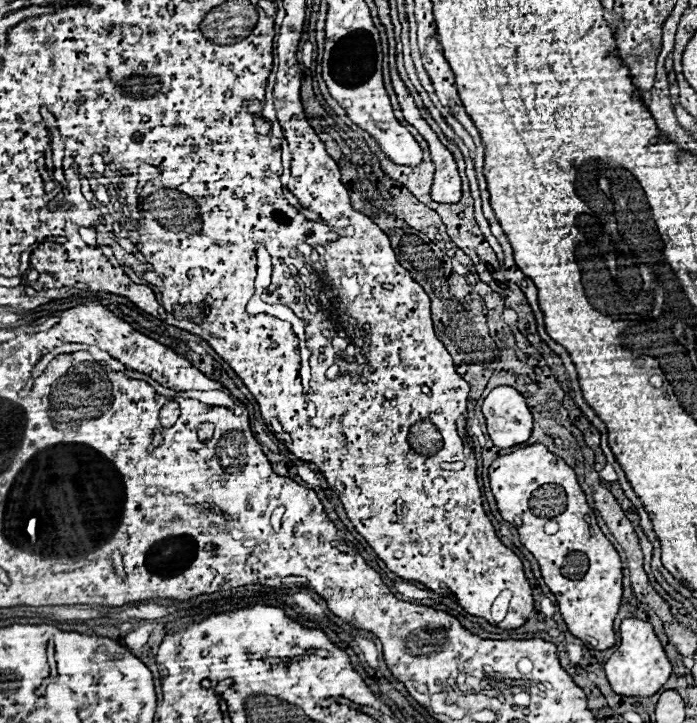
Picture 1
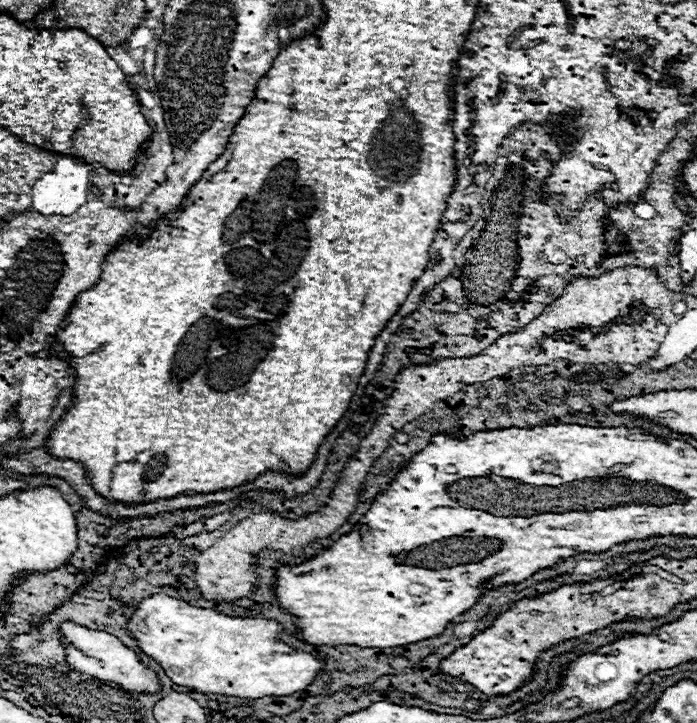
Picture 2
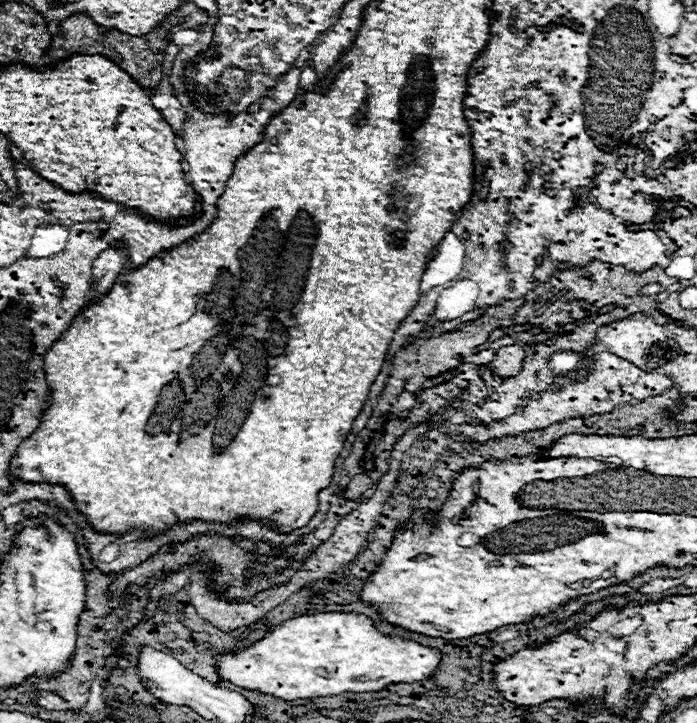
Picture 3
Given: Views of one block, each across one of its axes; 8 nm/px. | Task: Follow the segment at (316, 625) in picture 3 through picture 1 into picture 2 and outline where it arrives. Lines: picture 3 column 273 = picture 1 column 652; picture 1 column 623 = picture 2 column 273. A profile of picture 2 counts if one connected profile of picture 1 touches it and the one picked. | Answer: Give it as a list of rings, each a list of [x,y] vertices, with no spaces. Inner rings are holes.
[[[152,594],[144,598],[134,614],[126,622],[132,638],[138,640],[138,648],[158,662],[164,674],[176,684],[186,686],[200,694],[220,694],[220,696],[236,696],[236,698],[264,698],[264,696],[288,696],[296,690],[304,690],[316,672],[322,670],[322,662],[310,654],[302,654],[292,650],[286,642],[278,638],[282,632],[282,624],[274,620],[258,620],[258,618],[232,618],[218,610],[196,608],[178,598],[170,598],[166,594]]]

